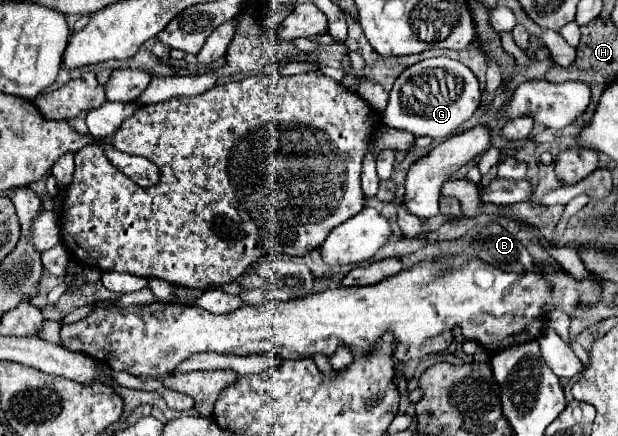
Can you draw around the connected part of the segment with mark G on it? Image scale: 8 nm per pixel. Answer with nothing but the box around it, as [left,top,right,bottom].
[382,58,480,140]

